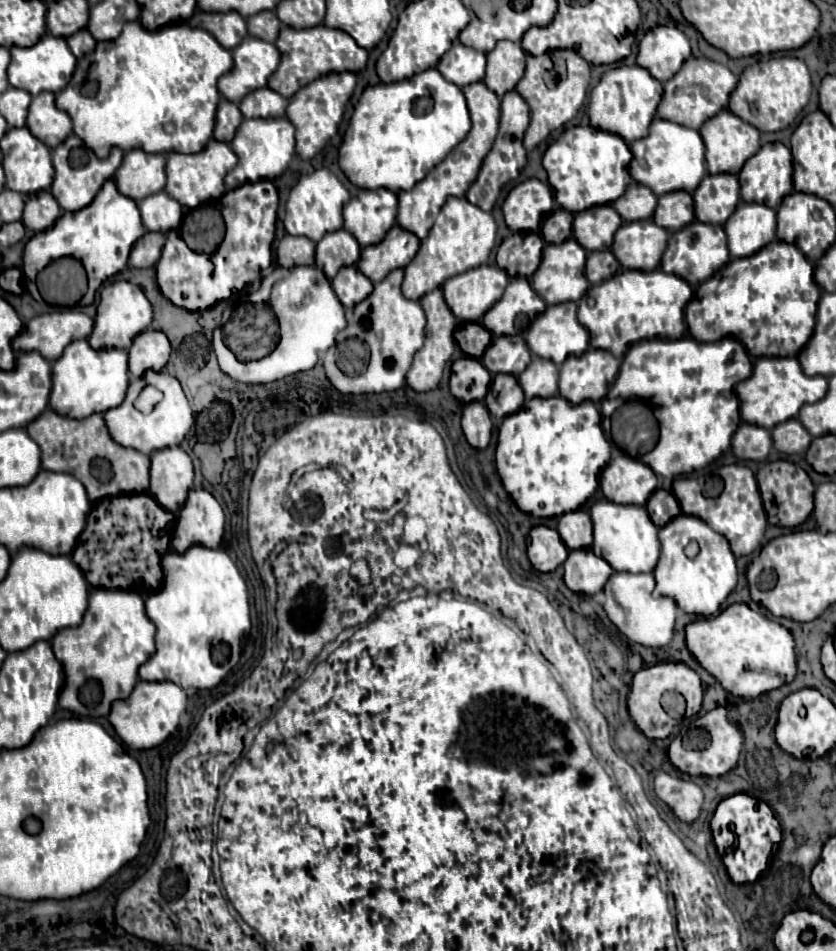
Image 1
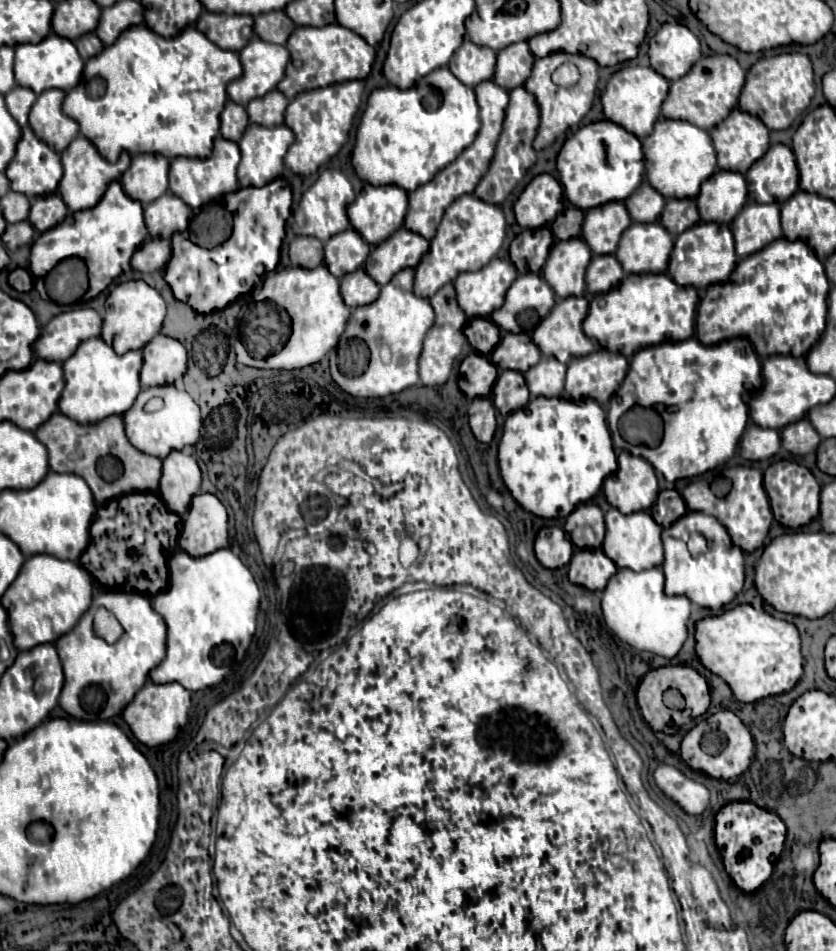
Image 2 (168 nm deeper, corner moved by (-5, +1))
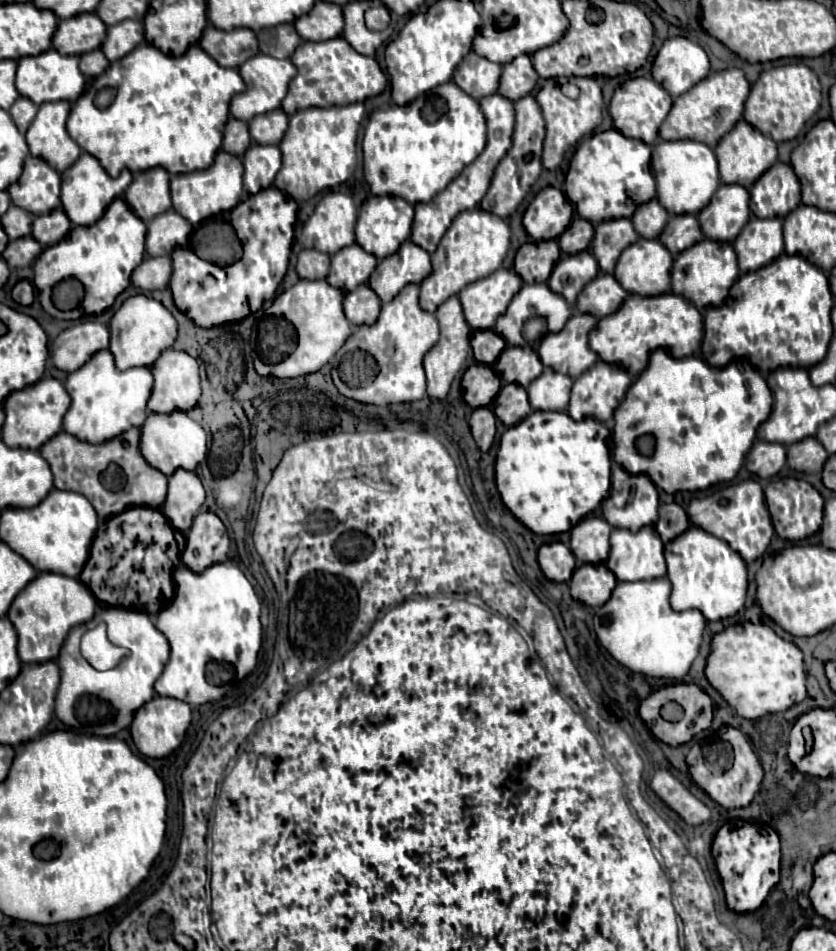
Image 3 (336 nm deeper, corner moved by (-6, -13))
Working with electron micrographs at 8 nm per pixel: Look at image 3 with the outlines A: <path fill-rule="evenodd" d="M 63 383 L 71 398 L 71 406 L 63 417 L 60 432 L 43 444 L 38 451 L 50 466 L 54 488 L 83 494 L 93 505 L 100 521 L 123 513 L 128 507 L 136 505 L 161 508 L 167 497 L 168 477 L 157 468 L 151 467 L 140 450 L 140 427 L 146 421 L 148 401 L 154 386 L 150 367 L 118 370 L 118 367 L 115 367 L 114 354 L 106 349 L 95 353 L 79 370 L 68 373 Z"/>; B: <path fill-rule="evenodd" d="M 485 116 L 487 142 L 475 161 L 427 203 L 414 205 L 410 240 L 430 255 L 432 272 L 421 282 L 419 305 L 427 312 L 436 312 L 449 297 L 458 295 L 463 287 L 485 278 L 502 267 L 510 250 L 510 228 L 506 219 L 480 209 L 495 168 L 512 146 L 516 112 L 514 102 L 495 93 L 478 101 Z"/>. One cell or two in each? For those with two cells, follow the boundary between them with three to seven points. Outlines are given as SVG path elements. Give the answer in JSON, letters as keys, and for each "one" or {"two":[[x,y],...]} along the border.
{"A":{"two":[[139,427],[130,427],[123,433],[100,444],[82,441],[62,429]]},"B":{"two":[[479,207],[464,210],[453,219],[438,241],[432,255]]}}

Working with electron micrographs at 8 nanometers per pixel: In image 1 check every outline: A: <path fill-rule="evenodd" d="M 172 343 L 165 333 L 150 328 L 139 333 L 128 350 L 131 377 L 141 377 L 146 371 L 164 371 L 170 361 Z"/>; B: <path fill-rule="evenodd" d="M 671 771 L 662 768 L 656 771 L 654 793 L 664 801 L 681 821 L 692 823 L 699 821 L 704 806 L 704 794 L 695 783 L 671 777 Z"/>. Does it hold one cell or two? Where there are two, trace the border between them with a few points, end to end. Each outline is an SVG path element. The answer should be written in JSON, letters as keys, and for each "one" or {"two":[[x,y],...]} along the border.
{"A":"one","B":"one"}

